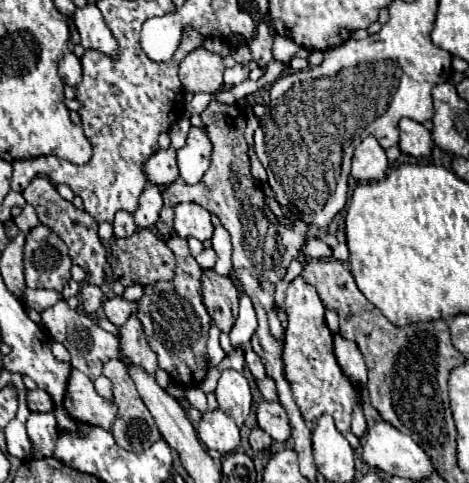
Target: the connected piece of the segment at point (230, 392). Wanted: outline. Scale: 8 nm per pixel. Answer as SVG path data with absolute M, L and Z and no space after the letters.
M224 370L218 380L216 400L218 408L230 418L234 418L238 426L242 426L250 414L250 404L252 404L250 386L244 374L236 370Z

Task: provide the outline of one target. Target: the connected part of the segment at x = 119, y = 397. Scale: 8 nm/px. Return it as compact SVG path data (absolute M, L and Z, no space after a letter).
M120 358L110 360L104 364L104 376L112 380L114 384L114 400L118 404L118 414L116 414L116 422L112 426L112 434L118 446L122 446L124 450L132 450L132 452L140 452L146 450L148 446L152 446L156 440L160 440L160 430L156 428L156 422L150 414L150 410L144 406L138 390L134 388L132 378L128 376L128 370L124 366L124 362Z

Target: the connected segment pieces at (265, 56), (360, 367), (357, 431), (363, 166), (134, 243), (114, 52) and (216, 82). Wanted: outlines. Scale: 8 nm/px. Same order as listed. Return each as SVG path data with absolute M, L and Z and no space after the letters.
M266 24L258 26L256 36L254 36L254 40L248 46L250 46L258 66L266 66L272 60L272 34L270 34Z
M340 332L334 334L334 354L336 360L342 368L342 372L356 384L366 386L366 364L364 364L364 356L360 352L360 348L356 346L354 340L344 338Z
M358 406L358 408L354 410L354 414L352 414L352 432L354 432L354 436L358 436L360 440L362 440L364 434L366 434L366 418L364 418L364 414L362 414L362 406Z
M368 136L366 140L362 140L352 158L352 178L360 182L382 180L386 176L386 168L388 168L386 152L376 142L376 138Z
M152 228L136 230L128 238L118 238L112 246L112 272L118 282L124 286L134 284L154 284L158 280L172 280L174 268L176 268L176 256L166 246L166 240L162 240Z
M90 2L86 8L78 8L74 14L74 22L80 32L84 50L98 50L98 52L106 54L108 58L118 60L118 56L120 56L118 42L116 42L114 34L110 32L110 28L106 26L106 22L94 2Z
M202 46L192 50L180 62L180 80L184 90L190 94L218 92L222 88L222 72L224 72L222 56L208 52Z

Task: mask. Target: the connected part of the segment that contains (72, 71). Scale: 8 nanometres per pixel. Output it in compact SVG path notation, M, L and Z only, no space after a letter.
M72 52L64 54L64 58L58 64L58 74L60 74L60 78L62 78L64 84L76 88L82 82L82 66L80 66L80 60Z

